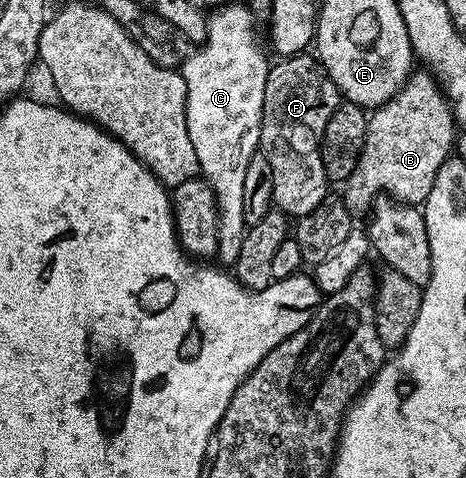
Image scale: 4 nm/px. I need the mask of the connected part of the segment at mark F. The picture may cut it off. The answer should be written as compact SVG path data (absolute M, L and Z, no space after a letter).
M311 53L294 54L273 61L266 76L266 92L262 104L260 150L270 160L274 172L272 204L275 209L299 220L318 208L330 194L330 183L322 168L320 141L326 132L326 120L340 107L340 89L330 80L320 59Z

